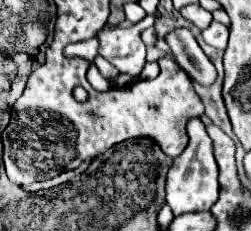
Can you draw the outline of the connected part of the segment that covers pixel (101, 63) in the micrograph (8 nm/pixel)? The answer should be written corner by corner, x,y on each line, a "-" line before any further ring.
101,55
96,56
94,64
102,76
108,81
112,80
119,74
119,71

